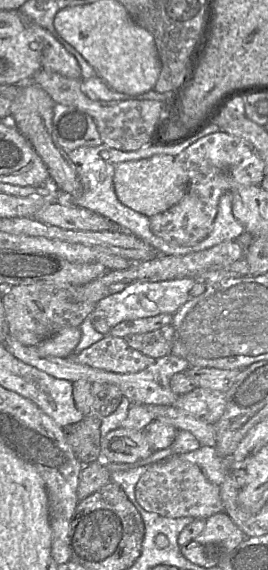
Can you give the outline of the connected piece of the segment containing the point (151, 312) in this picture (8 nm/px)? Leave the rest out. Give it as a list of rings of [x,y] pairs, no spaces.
[[[191,276],[161,282],[135,282],[127,286],[121,292],[103,298],[96,303],[95,309],[79,326],[81,330],[81,340],[74,352],[84,350],[88,344],[94,341],[89,340],[89,338],[97,334],[97,330],[93,325],[97,319],[105,319],[110,329],[112,329],[122,321],[153,317],[159,314],[174,314],[191,298],[189,290],[194,282],[195,279]]]

